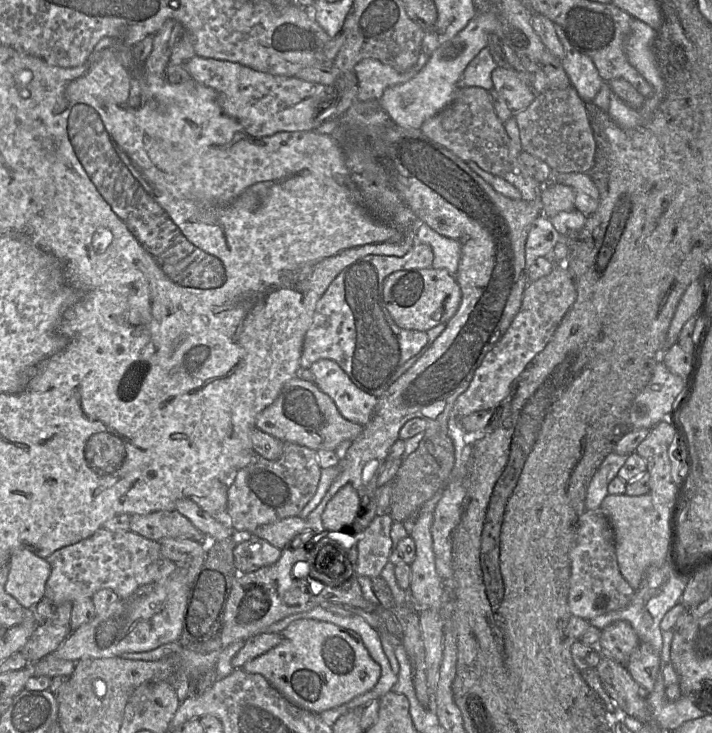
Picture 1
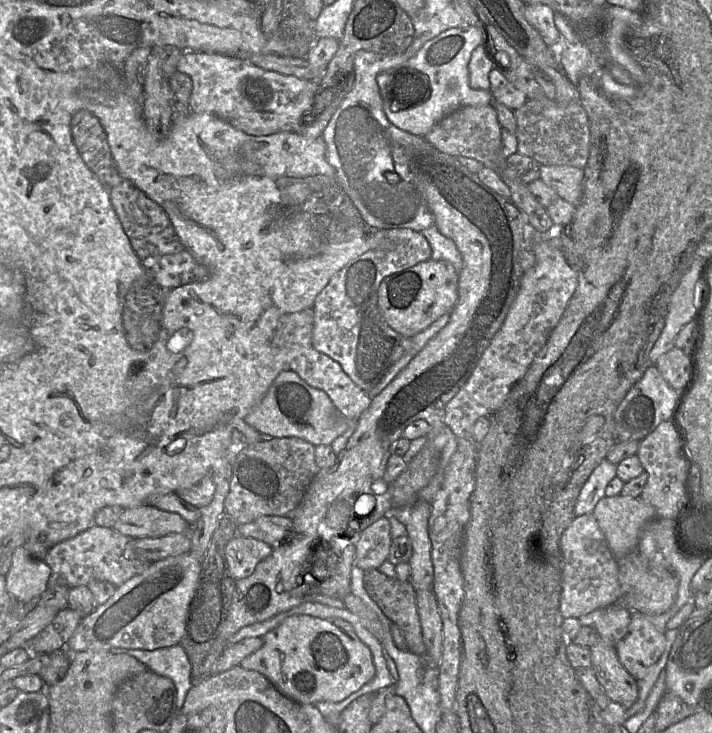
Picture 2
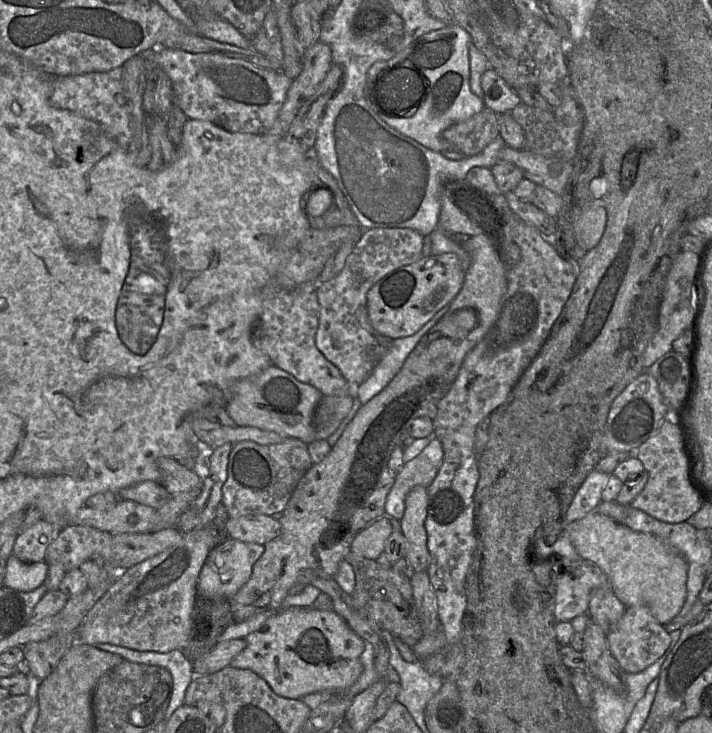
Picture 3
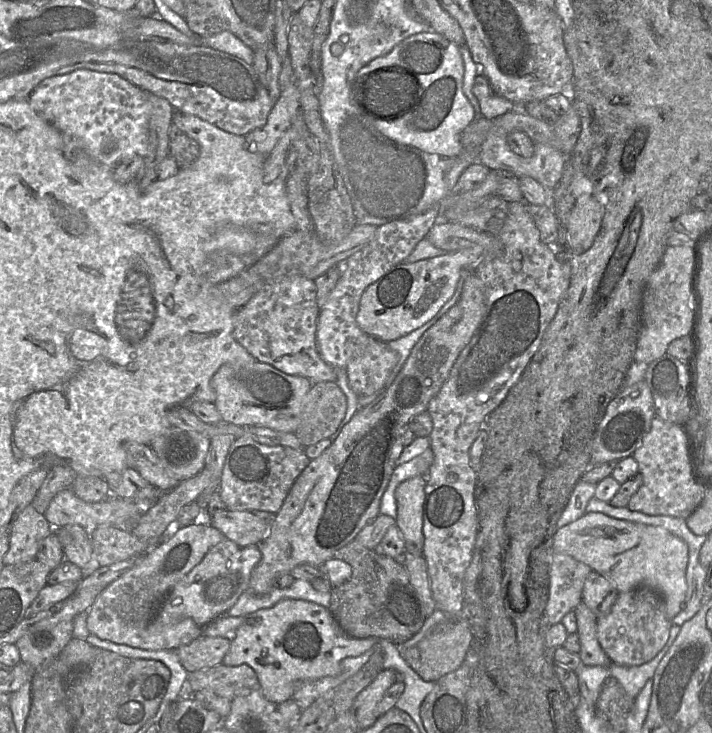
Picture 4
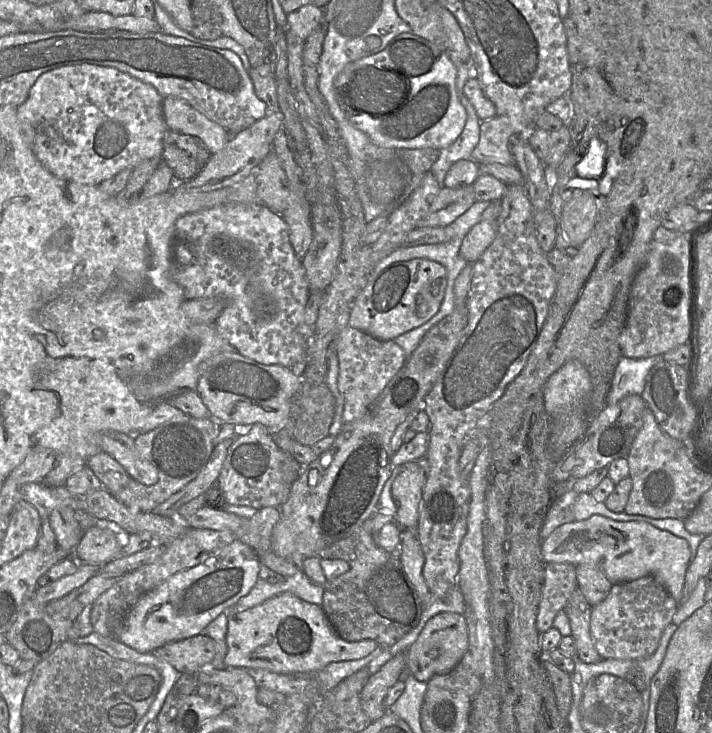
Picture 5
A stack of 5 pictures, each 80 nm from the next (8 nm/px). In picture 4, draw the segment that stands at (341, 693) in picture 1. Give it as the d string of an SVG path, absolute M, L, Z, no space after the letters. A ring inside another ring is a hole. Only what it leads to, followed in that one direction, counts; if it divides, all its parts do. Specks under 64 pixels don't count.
M284 599L270 608L244 616L243 622L233 633L229 651L224 656L222 664L224 666L249 666L258 677L265 699L274 703L282 703L293 698L299 683L338 675L344 659L359 657L378 643L378 640L373 638L357 639L346 635L328 608L312 602Z

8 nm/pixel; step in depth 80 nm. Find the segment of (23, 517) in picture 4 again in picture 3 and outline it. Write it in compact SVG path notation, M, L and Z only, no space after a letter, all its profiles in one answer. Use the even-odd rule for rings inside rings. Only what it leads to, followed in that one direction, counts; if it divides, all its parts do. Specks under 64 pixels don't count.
M41 519L19 531L13 545L12 555L22 562L36 563L45 559L48 546L56 539L59 529Z

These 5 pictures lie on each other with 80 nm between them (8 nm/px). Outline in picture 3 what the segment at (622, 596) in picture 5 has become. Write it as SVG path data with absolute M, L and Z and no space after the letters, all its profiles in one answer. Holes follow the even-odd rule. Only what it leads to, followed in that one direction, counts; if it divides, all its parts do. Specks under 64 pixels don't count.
M647 606L627 607L617 625L607 633L611 653L627 673L638 673L655 663L668 648L671 637Z

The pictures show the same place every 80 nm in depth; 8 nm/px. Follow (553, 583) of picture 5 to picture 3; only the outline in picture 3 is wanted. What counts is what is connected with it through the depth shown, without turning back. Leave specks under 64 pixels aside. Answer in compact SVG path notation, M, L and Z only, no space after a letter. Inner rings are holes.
M564 530L554 543L552 554L557 555L561 560L556 578L555 618L557 622L571 622L573 618L588 613L593 590L610 587L609 579L597 564L577 553Z

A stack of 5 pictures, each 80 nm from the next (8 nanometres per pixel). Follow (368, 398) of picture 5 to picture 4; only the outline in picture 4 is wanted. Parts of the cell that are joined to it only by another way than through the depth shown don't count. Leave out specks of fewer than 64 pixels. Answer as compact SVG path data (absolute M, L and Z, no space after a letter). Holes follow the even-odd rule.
M371 337L367 347L345 367L351 389L357 397L375 394L384 387L397 361L397 353L386 342Z

